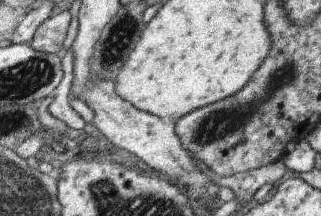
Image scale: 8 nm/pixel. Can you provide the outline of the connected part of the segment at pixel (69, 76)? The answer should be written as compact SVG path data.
M69 48L66 55L61 59L61 68L63 69L63 77L57 89L55 89L54 101L48 105L47 111L53 117L64 121L68 128L80 129L85 123L69 104L69 95L71 95L70 87L74 77L73 51L71 51L71 48Z

